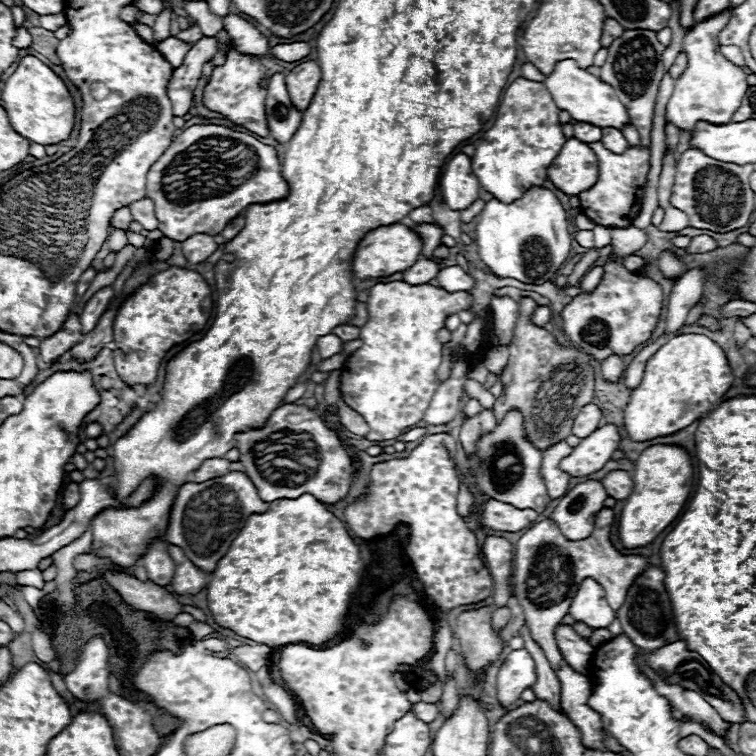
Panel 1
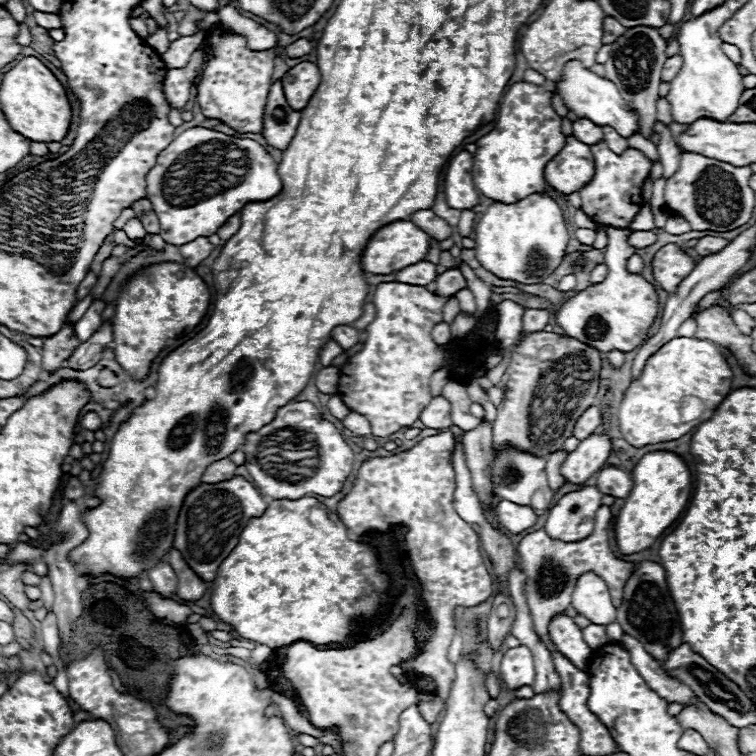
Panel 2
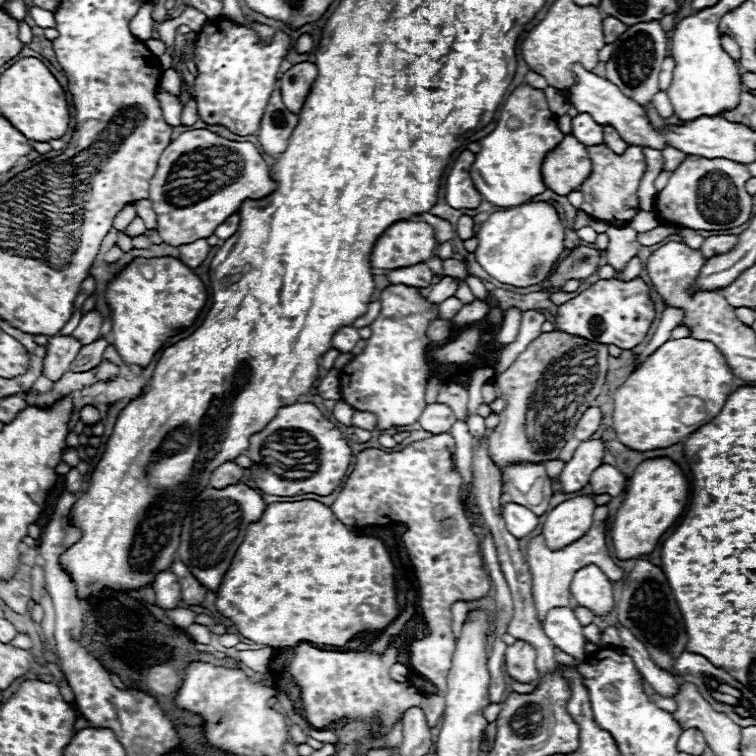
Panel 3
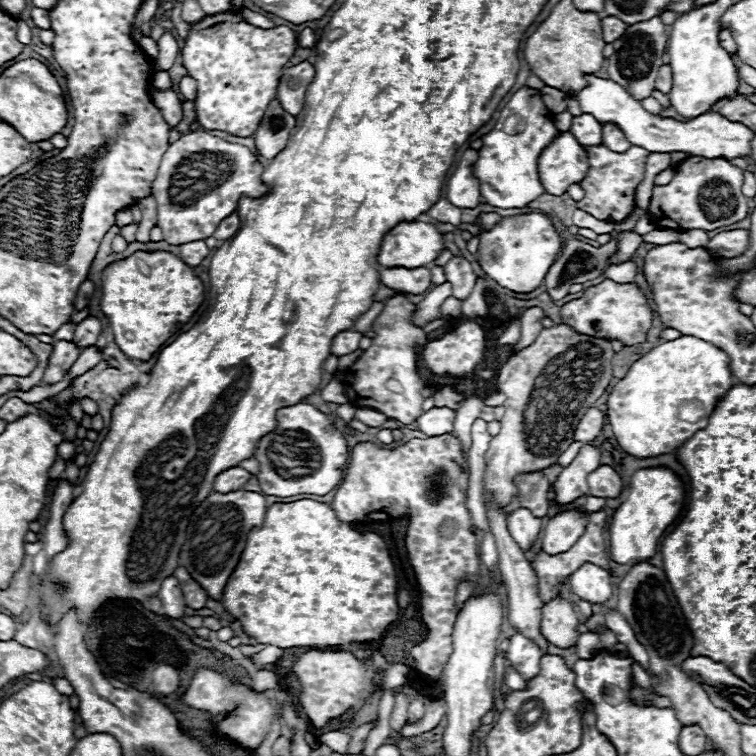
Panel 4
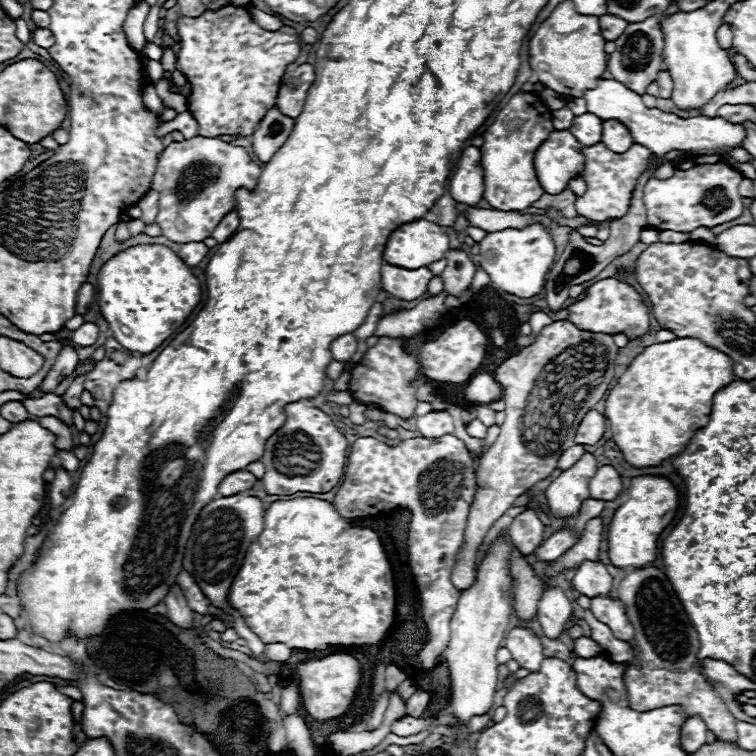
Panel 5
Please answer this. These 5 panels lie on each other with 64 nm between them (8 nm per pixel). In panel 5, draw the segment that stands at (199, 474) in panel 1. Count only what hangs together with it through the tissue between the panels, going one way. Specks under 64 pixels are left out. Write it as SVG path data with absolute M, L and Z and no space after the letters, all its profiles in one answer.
M238 470L238 472L232 472L230 476L226 476L220 486L218 486L218 494L220 496L232 496L234 492L244 492L248 488L252 488L256 482L256 476L252 476L250 472L246 470Z

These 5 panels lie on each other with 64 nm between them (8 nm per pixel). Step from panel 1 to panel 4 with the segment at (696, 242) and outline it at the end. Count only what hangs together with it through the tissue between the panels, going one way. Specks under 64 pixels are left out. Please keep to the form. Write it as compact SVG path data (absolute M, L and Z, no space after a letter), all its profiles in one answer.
M730 230L720 232L704 246L712 256L724 256L734 258L740 256L748 246L748 230Z

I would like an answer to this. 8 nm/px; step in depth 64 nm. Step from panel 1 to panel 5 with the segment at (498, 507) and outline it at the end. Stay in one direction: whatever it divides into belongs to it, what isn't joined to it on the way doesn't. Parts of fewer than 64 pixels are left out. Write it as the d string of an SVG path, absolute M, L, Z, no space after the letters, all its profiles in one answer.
M524 510L512 520L508 532L522 554L532 554L544 542L546 528L532 510Z

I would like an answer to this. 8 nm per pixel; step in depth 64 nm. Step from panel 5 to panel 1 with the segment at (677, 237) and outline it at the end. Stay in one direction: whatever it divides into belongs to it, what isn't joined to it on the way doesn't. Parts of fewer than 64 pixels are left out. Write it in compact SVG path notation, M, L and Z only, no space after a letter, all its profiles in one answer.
M630 226L630 228L614 228L612 230L612 252L618 254L620 258L626 258L630 256L634 250L642 248L646 244L648 236L636 228L636 226Z

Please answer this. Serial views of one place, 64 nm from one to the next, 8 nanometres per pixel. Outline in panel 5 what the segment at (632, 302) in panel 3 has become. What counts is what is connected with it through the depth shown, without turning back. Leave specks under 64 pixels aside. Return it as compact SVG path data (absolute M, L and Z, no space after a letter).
M614 277L602 279L588 287L584 292L584 298L570 304L566 310L568 322L582 330L598 334L626 334L628 340L644 336L650 326L650 312L642 296L636 292L636 288Z

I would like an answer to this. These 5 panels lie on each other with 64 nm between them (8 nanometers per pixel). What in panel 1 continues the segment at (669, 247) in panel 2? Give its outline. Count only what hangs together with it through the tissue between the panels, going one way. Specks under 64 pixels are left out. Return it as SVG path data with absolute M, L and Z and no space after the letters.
M664 252L658 260L660 264L660 270L664 272L664 276L672 278L672 276L678 276L684 272L684 264L680 262L680 256L676 256L674 252Z

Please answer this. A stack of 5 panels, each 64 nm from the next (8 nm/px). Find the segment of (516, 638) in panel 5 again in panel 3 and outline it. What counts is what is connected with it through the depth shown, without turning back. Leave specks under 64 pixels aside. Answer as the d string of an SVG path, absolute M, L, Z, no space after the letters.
M516 640L516 644L506 648L504 672L512 680L518 680L522 684L534 682L538 678L538 672L536 672L536 650L530 644L526 644L522 640Z

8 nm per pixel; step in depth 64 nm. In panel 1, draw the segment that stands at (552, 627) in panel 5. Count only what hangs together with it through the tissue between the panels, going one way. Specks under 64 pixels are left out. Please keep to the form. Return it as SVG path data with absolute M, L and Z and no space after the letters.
M560 624L556 628L556 642L564 660L570 664L570 668L574 668L584 676L592 674L594 648L586 640L582 640L570 626Z

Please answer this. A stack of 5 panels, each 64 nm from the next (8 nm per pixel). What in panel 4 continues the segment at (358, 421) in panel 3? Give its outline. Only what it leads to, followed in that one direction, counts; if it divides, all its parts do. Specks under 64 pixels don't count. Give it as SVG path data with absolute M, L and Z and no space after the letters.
M362 408L362 410L356 410L356 418L360 422L364 422L366 426L370 428L380 428L384 422L386 422L386 416L376 412L376 410L368 410L368 408Z

